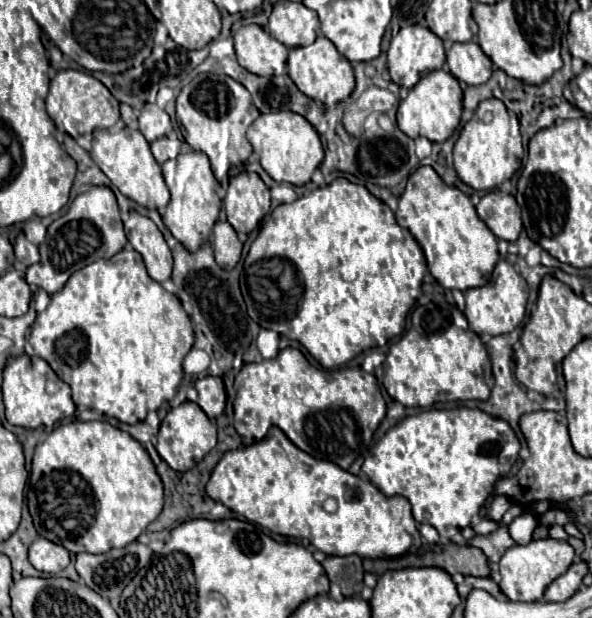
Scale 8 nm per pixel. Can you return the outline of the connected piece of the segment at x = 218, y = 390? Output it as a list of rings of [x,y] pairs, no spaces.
[[[207,375],[195,381],[195,389],[199,393],[197,405],[207,413],[211,421],[215,421],[223,413],[226,405],[227,395],[223,379]]]

